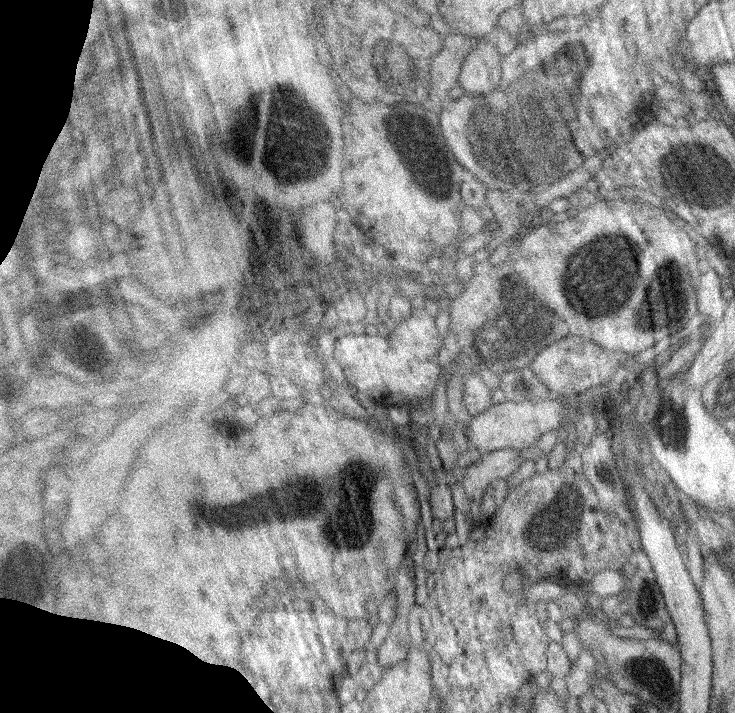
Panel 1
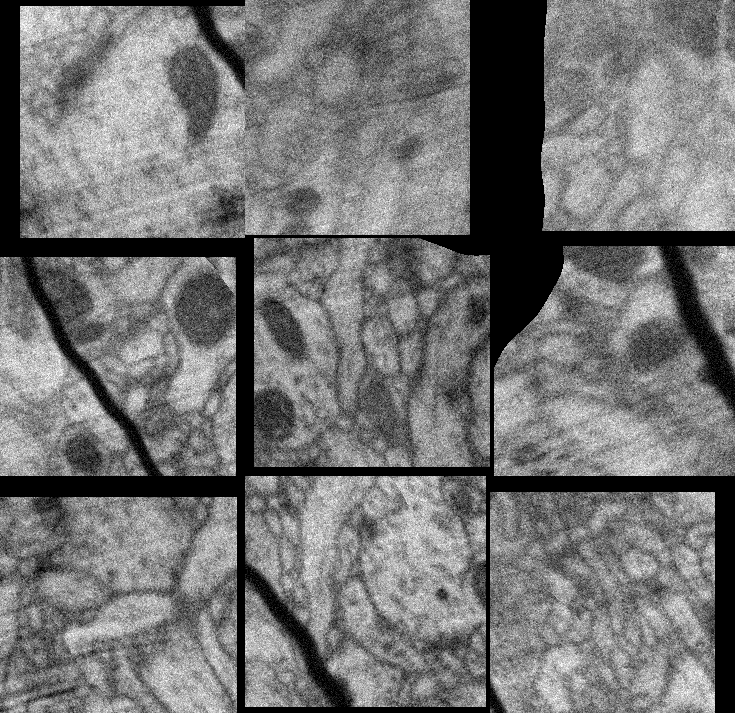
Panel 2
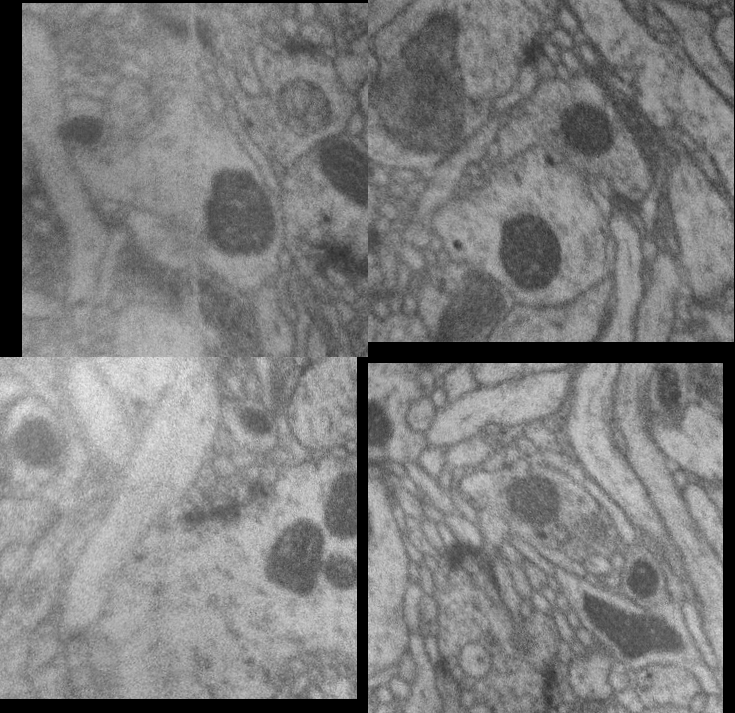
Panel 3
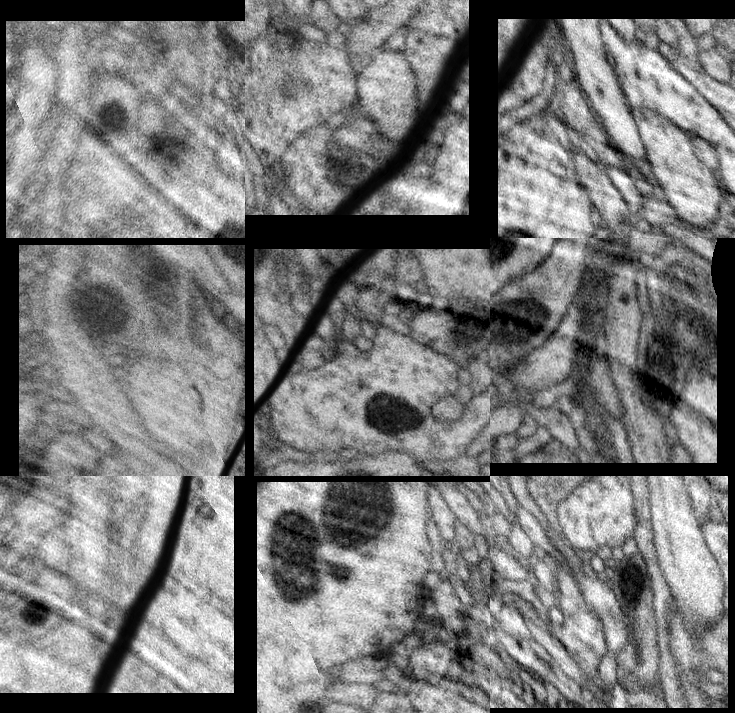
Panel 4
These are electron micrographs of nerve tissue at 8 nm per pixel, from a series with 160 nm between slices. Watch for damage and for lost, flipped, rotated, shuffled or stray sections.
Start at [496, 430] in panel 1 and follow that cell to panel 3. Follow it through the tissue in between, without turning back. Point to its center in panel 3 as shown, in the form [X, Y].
[517, 401]

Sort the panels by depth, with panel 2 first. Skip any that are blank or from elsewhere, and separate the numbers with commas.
2, 4, 3, 1

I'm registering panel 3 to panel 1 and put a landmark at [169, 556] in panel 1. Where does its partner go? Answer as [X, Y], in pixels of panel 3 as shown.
[164, 664]

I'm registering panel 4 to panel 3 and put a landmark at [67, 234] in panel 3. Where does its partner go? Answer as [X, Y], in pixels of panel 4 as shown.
[56, 260]

